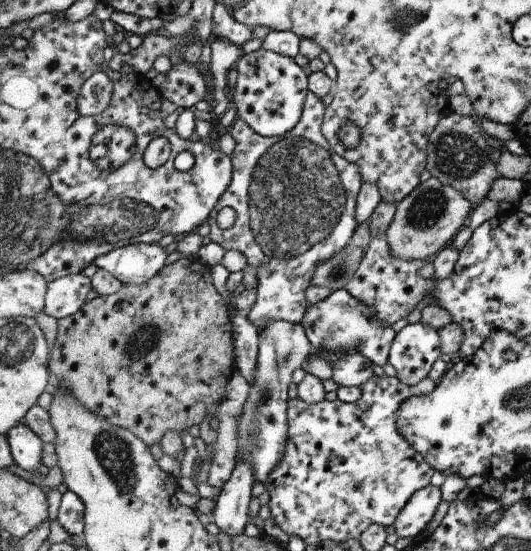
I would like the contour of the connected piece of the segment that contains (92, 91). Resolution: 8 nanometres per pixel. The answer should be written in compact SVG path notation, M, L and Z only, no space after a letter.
M98 71L81 87L77 106L80 115L93 118L104 113L113 100L115 83L106 72Z

